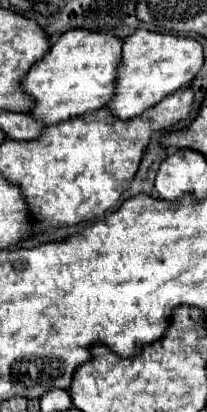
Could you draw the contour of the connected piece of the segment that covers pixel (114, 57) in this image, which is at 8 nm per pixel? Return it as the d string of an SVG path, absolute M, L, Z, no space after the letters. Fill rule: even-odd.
M68 30L54 40L50 52L22 76L20 90L34 100L30 114L46 126L100 110L114 94L116 68L122 58L122 40L112 34Z

